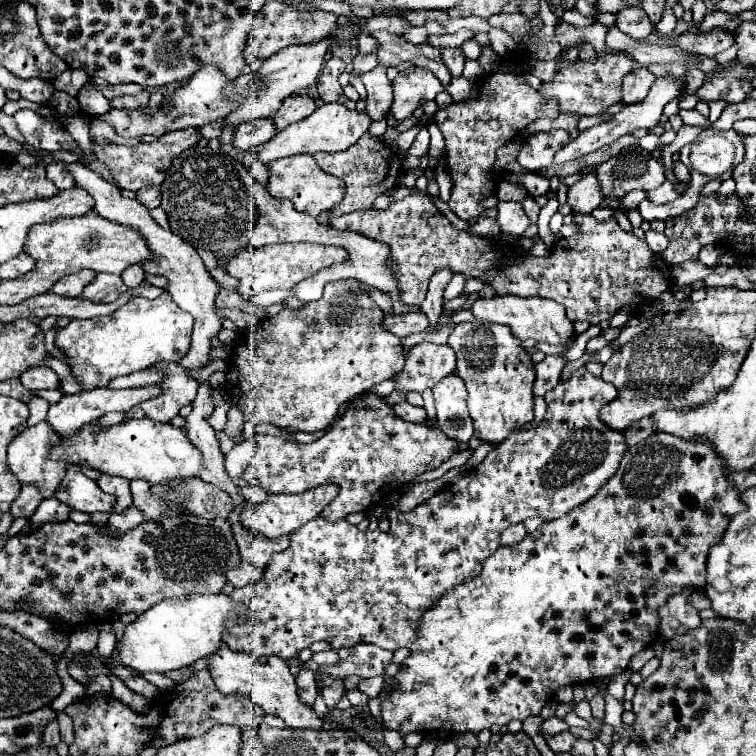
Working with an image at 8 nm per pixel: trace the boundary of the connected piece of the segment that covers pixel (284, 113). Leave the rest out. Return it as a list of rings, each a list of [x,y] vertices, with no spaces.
[[[289,96],[289,98],[285,98],[281,110],[273,116],[275,128],[283,130],[285,126],[299,122],[301,118],[307,118],[315,108],[317,106],[311,96]]]

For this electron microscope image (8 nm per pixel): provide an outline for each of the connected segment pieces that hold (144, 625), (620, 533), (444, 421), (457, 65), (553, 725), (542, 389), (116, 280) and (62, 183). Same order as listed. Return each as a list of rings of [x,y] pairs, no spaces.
[[[193,594],[189,598],[163,600],[143,612],[125,628],[125,636],[117,642],[117,652],[121,664],[133,668],[137,672],[159,672],[165,674],[169,670],[177,670],[183,666],[191,666],[199,658],[207,658],[217,652],[221,646],[221,634],[225,632],[227,614],[235,612],[237,616],[245,616],[247,610],[241,604],[235,604],[229,596],[213,594],[199,596]]]
[[[651,434],[641,444],[627,450],[621,460],[617,474],[595,494],[589,502],[573,508],[569,514],[559,518],[557,522],[543,522],[537,532],[529,534],[517,546],[499,546],[495,554],[489,556],[483,564],[483,572],[473,578],[473,582],[463,582],[453,590],[447,590],[439,602],[421,618],[417,626],[417,634],[413,638],[413,646],[409,656],[403,660],[399,674],[395,674],[395,686],[381,690],[381,718],[387,730],[397,730],[401,734],[409,732],[429,732],[433,736],[443,736],[447,732],[473,732],[491,730],[495,726],[507,726],[511,720],[523,722],[529,716],[537,716],[545,702],[549,702],[555,692],[563,686],[575,686],[585,682],[599,682],[603,678],[625,672],[629,660],[649,648],[657,638],[659,630],[659,614],[657,610],[669,600],[669,594],[683,590],[687,586],[703,588],[705,586],[705,560],[709,548],[717,538],[727,530],[731,518],[745,510],[741,506],[741,498],[737,488],[727,480],[727,474],[717,460],[717,454],[709,450],[709,446],[701,446],[699,442],[681,442],[681,438],[673,438],[671,434]]]
[[[449,374],[433,388],[437,426],[447,434],[447,438],[463,444],[473,436],[473,422],[467,412],[467,390],[461,378]]]
[[[441,48],[441,58],[447,64],[447,68],[451,70],[453,76],[461,76],[463,66],[465,66],[465,54],[459,48]]]
[[[547,718],[545,722],[543,722],[543,736],[545,738],[549,738],[549,736],[555,736],[555,734],[559,734],[559,732],[565,732],[565,730],[569,730],[569,726],[567,726],[567,722],[565,720],[561,720],[561,718]]]
[[[545,356],[541,362],[533,364],[533,370],[537,376],[535,386],[533,386],[533,394],[543,396],[547,390],[557,386],[563,366],[565,366],[563,356]]]
[[[97,274],[97,280],[81,292],[79,300],[91,300],[91,302],[113,302],[117,300],[127,286],[123,284],[121,276],[115,274]]]
[[[55,162],[55,164],[49,164],[49,166],[47,166],[47,178],[49,178],[59,190],[65,190],[65,188],[75,186],[73,176],[69,174],[69,170],[67,170],[61,162]]]

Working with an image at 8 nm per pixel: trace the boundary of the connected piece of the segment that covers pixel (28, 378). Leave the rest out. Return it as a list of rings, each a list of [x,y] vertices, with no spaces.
[[[33,366],[21,374],[21,382],[27,390],[59,388],[59,376],[49,366]]]

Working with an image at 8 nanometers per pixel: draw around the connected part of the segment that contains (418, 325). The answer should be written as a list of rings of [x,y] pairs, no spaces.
[[[413,312],[413,314],[401,314],[401,316],[385,316],[381,320],[381,326],[395,334],[397,338],[407,338],[411,334],[423,332],[429,326],[429,320],[423,312]]]

